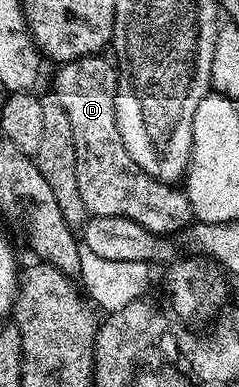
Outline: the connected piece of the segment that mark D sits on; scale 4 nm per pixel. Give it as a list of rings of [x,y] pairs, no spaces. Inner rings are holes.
[[[106,56],[77,58],[71,62],[63,62],[54,74],[52,93],[60,100],[64,112],[68,112],[68,120],[72,123],[72,144],[76,144],[76,181],[80,183],[80,196],[93,217],[126,217],[159,236],[185,231],[195,221],[194,213],[185,189],[174,184],[167,184],[148,176],[128,156],[124,148],[124,140],[120,138],[116,124],[116,92],[118,91],[118,71],[115,63]]]

